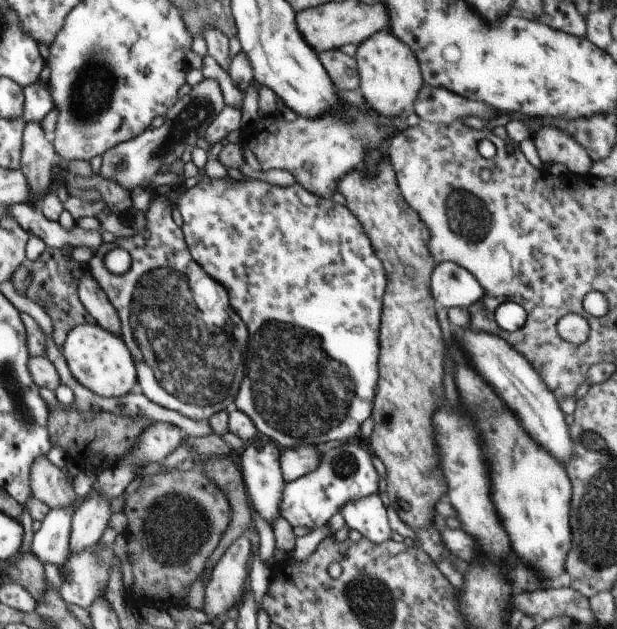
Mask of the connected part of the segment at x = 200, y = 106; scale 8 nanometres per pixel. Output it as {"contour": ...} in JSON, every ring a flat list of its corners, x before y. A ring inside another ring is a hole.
{"contour":[[202,80,192,87,192,91,187,96,180,98,171,107,171,111,166,112,165,123,160,128,149,128,134,139,104,152,99,176,118,183,118,186,127,190,129,194,133,191,141,191,140,186,148,185,163,167,171,166,180,159,188,146,195,146,199,138,206,137,209,125,224,106,218,81]]}

